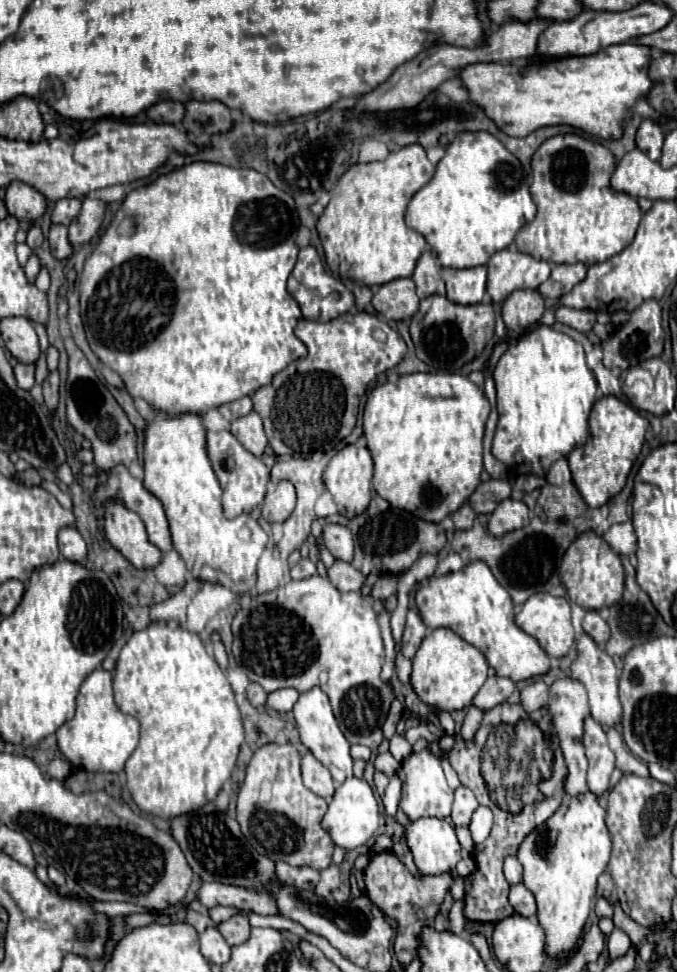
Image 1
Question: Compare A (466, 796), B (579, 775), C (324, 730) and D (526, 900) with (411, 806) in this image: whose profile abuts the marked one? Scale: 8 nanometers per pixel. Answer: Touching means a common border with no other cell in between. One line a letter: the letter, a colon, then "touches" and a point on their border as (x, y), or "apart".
A: touches (452, 804)
B: apart
C: apart
D: apart

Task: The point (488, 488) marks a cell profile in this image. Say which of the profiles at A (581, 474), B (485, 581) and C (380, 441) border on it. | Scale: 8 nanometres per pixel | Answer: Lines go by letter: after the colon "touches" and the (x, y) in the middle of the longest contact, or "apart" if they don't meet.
A: apart
B: apart
C: touches (473, 492)

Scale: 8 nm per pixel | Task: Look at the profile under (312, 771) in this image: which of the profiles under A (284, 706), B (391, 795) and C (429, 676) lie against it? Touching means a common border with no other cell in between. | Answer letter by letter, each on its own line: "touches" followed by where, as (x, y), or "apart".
A: apart
B: apart
C: apart

